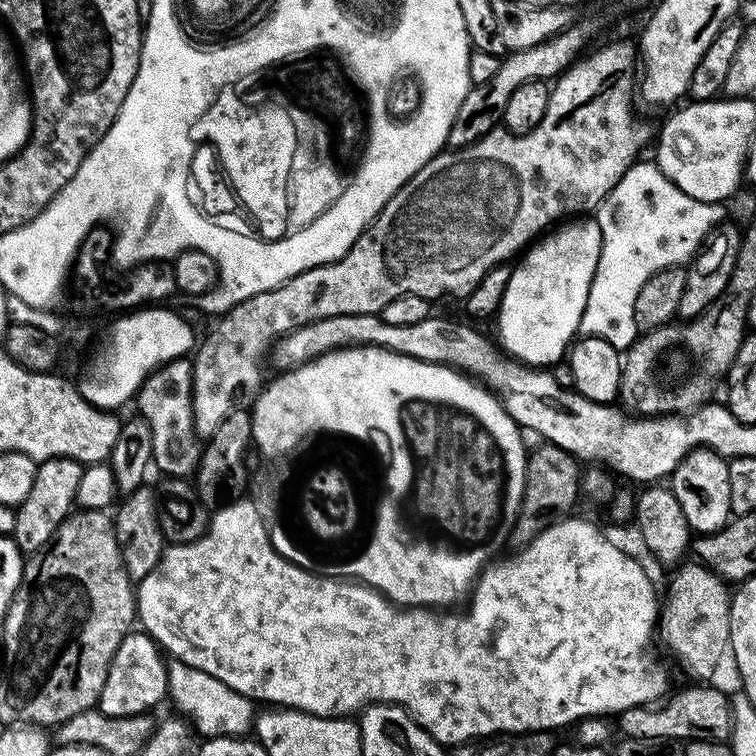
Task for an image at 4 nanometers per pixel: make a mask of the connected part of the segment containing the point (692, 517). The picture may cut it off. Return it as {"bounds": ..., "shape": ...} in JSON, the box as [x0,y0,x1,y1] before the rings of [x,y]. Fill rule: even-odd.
{"bounds":[670,448,733,534],"shape":[[[695,448],[687,452],[682,462],[670,477],[670,487],[686,514],[686,522],[693,533],[711,534],[719,532],[733,515],[730,504],[730,470],[729,461],[719,456],[713,448]]]}

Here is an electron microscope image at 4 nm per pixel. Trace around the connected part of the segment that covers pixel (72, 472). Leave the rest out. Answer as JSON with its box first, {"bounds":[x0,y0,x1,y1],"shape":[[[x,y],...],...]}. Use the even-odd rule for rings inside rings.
{"bounds":[10,456,85,553],"shape":[[[65,456],[45,460],[37,467],[30,494],[26,494],[24,501],[15,509],[16,521],[14,530],[10,533],[21,553],[39,553],[60,531],[61,522],[68,519],[76,504],[76,491],[82,482],[84,469],[85,465]]]}

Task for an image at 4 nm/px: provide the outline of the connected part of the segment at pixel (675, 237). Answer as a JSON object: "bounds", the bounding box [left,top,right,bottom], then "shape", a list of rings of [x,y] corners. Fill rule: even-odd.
{"bounds":[580,162,725,350],"shape":[[[637,162],[628,168],[614,190],[610,190],[610,194],[594,212],[594,218],[602,230],[602,254],[598,258],[590,294],[586,298],[586,306],[580,319],[580,332],[584,336],[602,338],[610,342],[610,346],[621,350],[631,348],[638,339],[636,299],[642,286],[646,286],[648,279],[656,272],[687,265],[709,232],[725,219],[724,207],[723,203],[711,204],[698,198],[690,198],[690,194],[670,182],[670,178],[666,178],[666,174],[662,174],[655,163]]]}

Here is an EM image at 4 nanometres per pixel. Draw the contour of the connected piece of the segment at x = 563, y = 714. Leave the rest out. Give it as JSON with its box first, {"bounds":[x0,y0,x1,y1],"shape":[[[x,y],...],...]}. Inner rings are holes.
{"bounds":[135,350,669,746],"shape":[[[337,350],[337,351],[335,351],[335,352],[332,352],[332,353],[329,353],[329,354],[328,354],[328,355],[327,355],[327,356],[325,356],[325,357],[323,357],[323,358],[321,358],[321,359],[319,359],[319,360],[314,360],[314,361],[312,361],[312,363],[311,363],[311,364],[309,364],[309,365],[307,365],[307,366],[305,366],[305,367],[303,367],[303,368],[301,368],[301,369],[299,369],[299,371],[297,371],[297,372],[296,372],[296,373],[295,373],[295,376],[296,376],[296,381],[292,381],[292,380],[280,380],[280,381],[278,381],[278,382],[277,382],[277,384],[272,384],[272,385],[270,385],[270,384],[271,384],[271,383],[269,383],[269,384],[268,384],[268,385],[267,385],[267,387],[265,387],[265,388],[264,388],[264,389],[263,389],[263,391],[261,391],[261,393],[260,393],[260,395],[259,395],[259,396],[257,396],[257,397],[256,397],[256,399],[255,399],[255,401],[254,401],[254,403],[253,403],[253,404],[252,404],[252,405],[251,405],[251,408],[250,408],[250,415],[251,415],[251,417],[252,417],[252,443],[251,443],[251,445],[250,445],[250,447],[252,447],[252,448],[253,448],[253,450],[255,450],[255,452],[256,452],[256,456],[254,456],[254,458],[252,458],[252,466],[248,466],[248,468],[244,468],[244,470],[242,470],[242,468],[240,468],[240,486],[239,486],[239,487],[240,487],[240,488],[242,488],[242,484],[244,484],[244,486],[246,486],[246,488],[248,488],[248,490],[252,490],[252,492],[254,492],[254,494],[252,494],[252,496],[250,496],[250,508],[247,508],[247,507],[246,507],[246,506],[243,506],[243,504],[241,504],[241,503],[240,503],[240,501],[235,501],[235,502],[233,502],[233,503],[232,503],[232,504],[226,504],[226,505],[224,505],[224,507],[222,507],[222,508],[218,508],[218,509],[215,509],[215,511],[213,511],[213,512],[212,512],[212,513],[211,513],[211,516],[210,516],[210,523],[209,523],[209,526],[208,526],[208,530],[207,530],[207,532],[205,532],[205,534],[204,534],[204,536],[203,536],[203,537],[202,537],[202,538],[198,538],[198,539],[197,539],[197,540],[195,540],[195,541],[194,541],[194,542],[190,542],[190,543],[189,543],[189,544],[173,544],[173,545],[171,545],[171,546],[168,546],[168,547],[165,547],[165,549],[164,549],[164,552],[163,552],[163,553],[162,553],[162,555],[161,555],[161,556],[160,556],[160,561],[159,561],[159,562],[158,562],[158,566],[154,566],[154,570],[153,570],[153,571],[152,571],[152,572],[151,572],[151,573],[150,573],[150,574],[146,574],[146,578],[142,578],[142,579],[141,579],[141,580],[140,580],[140,581],[138,581],[138,587],[137,587],[137,588],[136,588],[136,589],[135,589],[135,593],[136,593],[136,614],[137,614],[137,617],[138,617],[138,624],[139,624],[139,627],[140,627],[140,628],[141,628],[141,629],[143,629],[143,631],[145,631],[145,632],[147,632],[147,633],[148,633],[148,635],[149,635],[149,636],[151,636],[151,637],[152,637],[152,639],[153,639],[153,640],[155,640],[155,641],[156,641],[156,643],[157,643],[157,644],[159,644],[159,645],[160,645],[160,647],[161,647],[161,649],[163,649],[163,651],[164,651],[164,652],[165,652],[165,653],[167,653],[167,655],[168,655],[168,656],[169,656],[169,657],[172,657],[172,658],[175,658],[175,659],[178,659],[178,660],[181,660],[181,661],[182,661],[182,662],[186,662],[186,663],[187,663],[187,664],[189,664],[189,665],[190,665],[190,666],[194,666],[194,667],[195,667],[195,668],[197,668],[197,669],[198,669],[198,670],[202,670],[202,671],[203,671],[203,672],[205,672],[205,673],[206,673],[206,674],[210,674],[210,675],[211,675],[211,676],[213,676],[213,677],[214,677],[214,678],[218,678],[218,682],[222,682],[222,683],[223,683],[223,684],[225,684],[225,685],[226,685],[226,686],[230,686],[230,690],[234,690],[234,691],[235,691],[235,692],[236,692],[236,693],[238,693],[238,694],[242,694],[242,695],[243,695],[243,696],[246,696],[246,697],[247,697],[247,698],[248,698],[248,699],[249,699],[249,700],[251,700],[251,701],[253,701],[253,702],[259,702],[259,700],[261,700],[261,702],[262,702],[262,703],[264,703],[264,706],[268,706],[268,705],[272,705],[272,706],[277,706],[277,707],[285,707],[285,708],[295,708],[295,709],[296,709],[296,711],[297,711],[297,712],[306,712],[306,713],[308,713],[308,715],[309,715],[309,716],[334,716],[334,717],[337,717],[337,718],[348,718],[348,717],[351,717],[351,716],[352,716],[352,715],[353,715],[353,714],[356,714],[356,713],[359,713],[359,712],[360,712],[360,711],[361,711],[361,710],[363,710],[363,709],[365,709],[365,708],[367,708],[367,707],[368,707],[368,705],[370,705],[370,704],[395,704],[395,705],[397,705],[397,706],[399,706],[399,707],[401,707],[401,708],[403,708],[403,709],[405,709],[405,710],[407,710],[407,711],[408,711],[408,712],[409,712],[409,713],[411,713],[411,715],[412,715],[412,716],[413,716],[413,717],[414,717],[414,719],[415,719],[415,721],[416,721],[416,723],[417,723],[417,724],[419,724],[419,725],[420,725],[420,727],[421,727],[421,728],[424,728],[424,729],[426,729],[426,730],[427,730],[427,731],[428,731],[428,732],[429,732],[429,733],[430,733],[430,735],[432,735],[432,737],[433,737],[433,738],[434,738],[434,739],[435,739],[435,740],[436,740],[436,741],[438,741],[438,742],[439,742],[439,743],[440,743],[440,744],[441,744],[441,746],[455,746],[455,745],[457,745],[457,744],[467,744],[467,743],[469,743],[469,742],[471,742],[471,741],[473,741],[473,740],[478,740],[478,739],[481,739],[481,738],[492,738],[492,737],[495,737],[495,736],[496,736],[496,735],[497,735],[497,734],[515,734],[515,733],[517,733],[517,732],[543,732],[543,731],[545,731],[545,730],[557,730],[557,729],[556,729],[556,728],[564,728],[564,727],[566,727],[566,726],[567,726],[567,724],[569,724],[569,726],[572,726],[572,725],[575,725],[575,724],[576,724],[576,723],[577,723],[577,722],[579,722],[579,721],[581,721],[581,720],[586,720],[586,719],[589,719],[589,718],[612,718],[612,717],[615,717],[615,716],[616,716],[616,715],[617,715],[617,714],[619,714],[619,713],[622,713],[622,712],[625,712],[625,711],[626,711],[626,710],[627,710],[627,709],[628,709],[628,708],[633,708],[633,707],[634,707],[634,706],[638,706],[638,705],[639,705],[639,704],[650,704],[650,703],[653,703],[653,702],[656,702],[656,701],[659,701],[659,700],[660,700],[660,699],[661,699],[661,697],[663,697],[663,696],[664,696],[664,695],[665,695],[665,693],[667,693],[667,692],[668,692],[668,691],[669,691],[669,688],[668,688],[668,676],[667,676],[667,674],[666,674],[666,673],[664,673],[664,672],[659,672],[659,670],[658,670],[658,669],[656,669],[656,660],[655,660],[655,658],[654,658],[654,657],[652,657],[652,632],[653,632],[653,636],[654,636],[654,633],[655,633],[655,632],[656,632],[656,631],[657,631],[657,628],[658,628],[658,596],[657,596],[657,600],[656,600],[656,588],[655,588],[655,586],[654,586],[654,585],[652,585],[652,580],[651,580],[651,578],[650,578],[650,577],[648,577],[648,572],[647,572],[647,570],[646,570],[646,569],[644,569],[644,568],[643,568],[643,566],[642,566],[642,565],[640,565],[640,564],[639,564],[639,562],[638,562],[638,561],[636,561],[636,560],[635,560],[635,558],[634,558],[634,557],[632,557],[632,556],[628,556],[628,557],[624,557],[624,552],[623,552],[623,550],[622,550],[622,549],[620,549],[620,548],[619,548],[619,546],[618,546],[618,545],[616,545],[616,544],[611,544],[611,542],[610,542],[610,541],[608,541],[608,540],[607,540],[607,538],[606,538],[606,537],[604,537],[604,536],[603,536],[603,534],[602,534],[602,533],[600,533],[600,532],[599,532],[599,530],[598,530],[598,529],[596,529],[596,528],[595,528],[595,526],[594,526],[594,525],[592,525],[592,524],[591,524],[591,522],[590,522],[590,521],[588,521],[588,520],[572,520],[572,519],[573,519],[573,518],[565,518],[565,519],[563,519],[563,520],[560,520],[560,521],[559,521],[559,522],[558,522],[558,523],[557,523],[557,524],[551,524],[551,525],[550,525],[550,526],[549,526],[549,527],[548,527],[548,528],[547,528],[547,529],[546,529],[546,530],[542,530],[542,534],[538,534],[538,538],[534,538],[534,539],[533,539],[533,540],[532,540],[532,541],[531,541],[531,542],[530,542],[530,543],[529,543],[529,544],[528,544],[528,545],[526,545],[526,546],[524,546],[524,547],[521,547],[521,548],[520,548],[520,549],[519,549],[519,551],[517,551],[517,552],[520,552],[520,553],[518,553],[518,554],[517,554],[517,556],[512,556],[512,557],[510,557],[510,558],[509,558],[509,560],[500,560],[500,561],[498,561],[498,562],[497,562],[497,564],[492,564],[492,565],[490,565],[490,566],[489,566],[489,568],[488,568],[488,569],[486,569],[486,570],[485,570],[485,572],[484,572],[484,573],[482,573],[482,574],[481,574],[481,576],[480,576],[480,577],[478,577],[478,578],[477,578],[477,580],[476,580],[476,575],[478,575],[478,574],[479,574],[479,572],[480,572],[480,571],[482,571],[482,570],[483,570],[483,568],[484,568],[484,563],[486,563],[486,562],[487,562],[487,560],[488,560],[488,559],[490,559],[490,558],[491,558],[491,556],[492,556],[492,555],[494,555],[494,554],[495,554],[495,552],[496,552],[496,551],[498,551],[498,550],[499,550],[499,548],[500,548],[500,547],[502,547],[502,546],[503,546],[503,544],[504,544],[504,540],[505,540],[505,544],[506,544],[506,538],[508,538],[508,537],[511,537],[511,535],[512,535],[512,527],[514,527],[514,525],[515,525],[515,524],[516,524],[516,519],[518,519],[518,518],[519,518],[519,517],[520,517],[520,507],[521,507],[521,506],[522,506],[522,498],[523,498],[523,497],[524,497],[524,482],[525,482],[525,480],[527,480],[527,479],[528,479],[528,458],[529,458],[529,453],[528,453],[528,452],[527,452],[527,451],[525,451],[525,452],[524,452],[524,440],[523,440],[523,438],[522,438],[522,437],[520,437],[520,435],[522,435],[522,429],[521,429],[521,427],[520,427],[520,425],[519,425],[519,424],[516,424],[516,423],[515,423],[515,422],[514,422],[514,418],[510,418],[510,414],[509,414],[509,413],[508,413],[508,412],[505,412],[505,411],[501,411],[501,412],[500,412],[500,413],[499,413],[499,415],[500,415],[500,417],[498,417],[498,418],[497,418],[497,420],[496,420],[496,424],[497,424],[497,426],[498,426],[498,427],[500,427],[500,428],[460,428],[460,412],[461,412],[461,414],[462,414],[462,415],[464,415],[464,416],[473,416],[473,418],[474,418],[474,419],[476,419],[476,420],[477,420],[477,422],[478,422],[478,423],[480,423],[480,424],[488,424],[488,423],[490,423],[490,422],[491,422],[491,420],[492,420],[492,412],[491,412],[491,410],[490,410],[490,409],[488,409],[488,408],[492,408],[492,407],[494,407],[494,406],[495,406],[495,407],[497,407],[497,404],[498,404],[498,400],[497,400],[497,397],[496,397],[496,396],[495,396],[495,395],[492,395],[492,394],[488,394],[488,397],[486,397],[486,398],[485,398],[485,400],[484,400],[484,392],[485,392],[485,389],[484,389],[484,388],[483,388],[483,387],[481,387],[481,385],[480,385],[480,384],[479,384],[479,383],[477,383],[477,381],[476,381],[476,380],[475,380],[475,379],[472,379],[472,378],[469,378],[469,377],[468,377],[468,376],[467,376],[467,375],[464,375],[464,374],[461,374],[461,373],[460,373],[460,372],[459,372],[459,371],[457,371],[457,369],[454,369],[454,368],[448,368],[448,367],[446,367],[446,366],[445,366],[445,365],[444,365],[444,364],[427,364],[427,363],[426,363],[426,362],[422,362],[422,361],[421,361],[421,360],[415,360],[415,359],[414,359],[414,358],[410,358],[410,357],[409,357],[409,356],[399,356],[399,355],[398,355],[398,354],[397,354],[397,352],[386,352],[386,351],[383,351],[383,350]],[[475,580],[476,580],[476,589],[474,589],[474,590],[473,590],[473,592],[472,592],[472,605],[470,605],[470,606],[469,606],[469,608],[468,608],[468,616],[443,616],[443,614],[442,614],[442,613],[440,613],[440,612],[427,612],[427,610],[426,610],[426,609],[424,609],[424,608],[432,608],[432,607],[436,607],[436,608],[444,608],[444,607],[446,607],[446,606],[447,606],[447,604],[452,604],[452,603],[454,603],[454,602],[455,602],[455,600],[460,600],[460,599],[462,599],[462,598],[463,598],[463,596],[464,596],[464,595],[466,595],[466,594],[467,594],[467,592],[468,592],[468,591],[470,591],[470,590],[471,590],[471,588],[472,588],[472,583],[474,583],[474,582],[475,582]]]}

